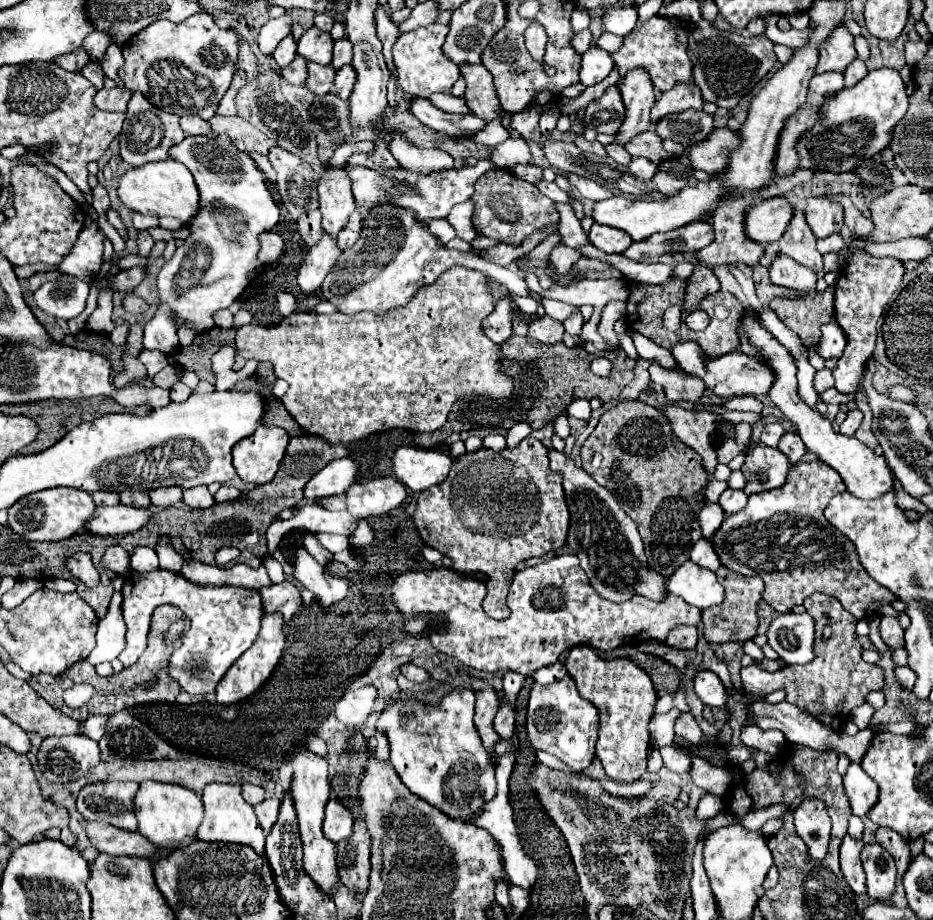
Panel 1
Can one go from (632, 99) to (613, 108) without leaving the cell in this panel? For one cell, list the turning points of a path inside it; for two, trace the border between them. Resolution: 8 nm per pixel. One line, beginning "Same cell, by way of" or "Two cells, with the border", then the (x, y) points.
Two cells, with the border (614, 136), (616, 130), (619, 130), (619, 127), (623, 124), (624, 114), (626, 113), (623, 100), (621, 99), (621, 92), (617, 86)

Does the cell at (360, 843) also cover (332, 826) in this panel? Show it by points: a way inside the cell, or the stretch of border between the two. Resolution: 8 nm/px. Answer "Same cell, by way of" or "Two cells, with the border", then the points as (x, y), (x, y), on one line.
Two cells, with the border (336, 799), (340, 801), (340, 804), (345, 809), (348, 809), (348, 812), (351, 812), (352, 820), (354, 820), (351, 836), (339, 841), (337, 844)

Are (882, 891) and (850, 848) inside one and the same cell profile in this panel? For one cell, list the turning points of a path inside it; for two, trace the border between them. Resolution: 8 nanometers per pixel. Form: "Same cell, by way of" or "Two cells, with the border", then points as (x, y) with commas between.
Two cells, with the border (864, 845), (863, 850), (860, 854), (860, 860), (862, 861), (864, 872), (866, 873), (866, 893)

